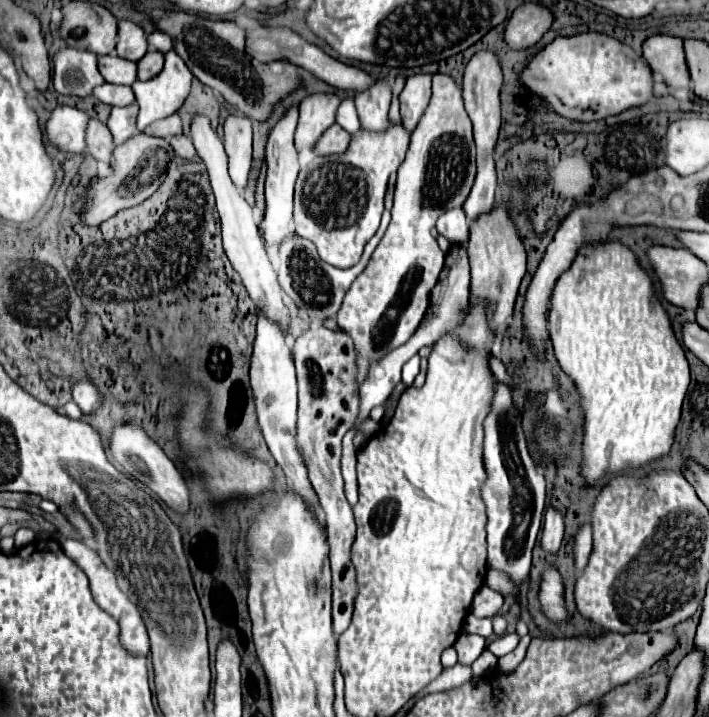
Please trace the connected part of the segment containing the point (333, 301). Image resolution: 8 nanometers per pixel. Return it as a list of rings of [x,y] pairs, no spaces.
[[[385,209],[378,231],[364,247],[364,255],[362,255],[360,263],[350,269],[336,269],[328,263],[322,263],[322,259],[316,253],[316,247],[308,239],[292,237],[292,239],[284,241],[280,247],[280,271],[278,271],[280,287],[292,297],[292,301],[298,305],[298,309],[308,313],[310,319],[318,319],[318,321],[330,319],[332,315],[338,313],[342,299],[346,295],[346,289],[350,289],[350,283],[354,283],[354,279],[362,273],[362,269],[366,269],[366,265],[368,265],[374,249],[380,243],[380,239],[384,236],[390,221],[391,213]]]

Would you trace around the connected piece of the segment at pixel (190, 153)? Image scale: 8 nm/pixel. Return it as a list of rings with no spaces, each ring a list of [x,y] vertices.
[[[176,135],[176,137],[170,137],[170,145],[174,147],[174,151],[184,157],[184,159],[194,159],[196,157],[196,149],[192,145],[192,141],[186,137],[186,135]]]

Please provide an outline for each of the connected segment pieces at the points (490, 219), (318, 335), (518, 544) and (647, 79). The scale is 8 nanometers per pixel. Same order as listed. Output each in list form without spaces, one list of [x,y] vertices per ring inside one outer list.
[[[504,205],[494,207],[490,215],[484,215],[470,227],[470,243],[468,243],[468,259],[470,259],[470,303],[484,303],[488,327],[496,337],[504,337],[508,329],[508,319],[514,311],[514,301],[518,295],[520,281],[526,273],[526,251],[524,245],[508,219]]]
[[[314,327],[296,339],[292,355],[298,373],[296,445],[308,469],[308,479],[318,495],[326,521],[332,565],[332,627],[334,635],[338,637],[350,625],[352,601],[356,597],[356,575],[350,561],[350,547],[356,535],[356,523],[354,513],[346,501],[344,479],[340,475],[342,437],[358,417],[358,397],[354,395],[356,351],[346,333],[334,333],[326,327]]]
[[[512,371],[508,373],[512,375],[510,385],[492,377],[492,385],[494,385],[492,409],[484,419],[484,467],[488,477],[480,493],[488,515],[488,523],[486,523],[488,567],[508,573],[514,587],[522,589],[530,573],[532,549],[542,523],[546,485],[544,485],[544,475],[536,469],[526,449],[522,415],[520,409],[514,405],[514,391],[520,389],[520,385],[516,381],[516,375]]]
[[[582,33],[576,37],[556,37],[522,71],[522,83],[542,95],[554,111],[574,121],[594,121],[618,115],[630,107],[644,105],[654,89],[652,71],[620,41],[602,33]]]

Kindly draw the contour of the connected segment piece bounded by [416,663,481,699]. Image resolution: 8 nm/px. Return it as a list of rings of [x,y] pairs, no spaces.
[[[456,663],[454,667],[444,669],[438,679],[434,679],[426,689],[422,689],[422,691],[416,695],[416,699],[424,697],[424,695],[428,695],[428,693],[440,693],[440,691],[456,689],[456,687],[460,687],[462,683],[468,683],[470,677],[472,677],[471,681],[473,683],[477,683],[481,679],[481,676],[472,676],[472,669],[470,669],[470,667],[464,667],[464,665]]]

